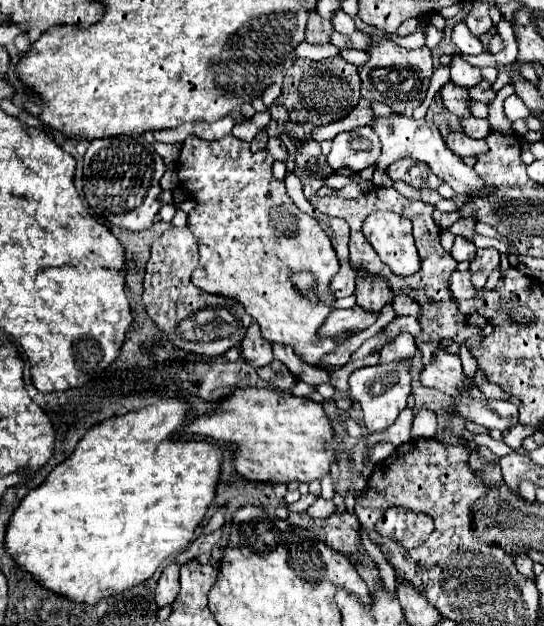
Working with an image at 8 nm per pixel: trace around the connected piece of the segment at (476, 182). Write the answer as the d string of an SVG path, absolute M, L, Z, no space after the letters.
M413 116L375 118L373 130L377 132L377 136L379 136L379 140L381 140L381 148L383 148L381 158L375 163L376 167L373 178L375 178L377 174L381 174L381 172L384 174L385 169L391 162L409 156L409 158L413 158L413 160L421 160L421 162L425 160L425 162L429 164L429 168L431 168L443 182L447 182L457 194L461 194L461 196L469 196L469 198L473 198L473 196L485 196L485 198L489 198L489 196L493 194L493 188L491 188L489 184L485 184L485 180L481 180L481 176L477 176L477 172L475 172L473 168L469 168L459 156L455 156L455 154L447 148L447 144L445 144L445 140L443 140L443 136L441 136L441 132L439 132L439 128L437 128L435 122L415 120Z

